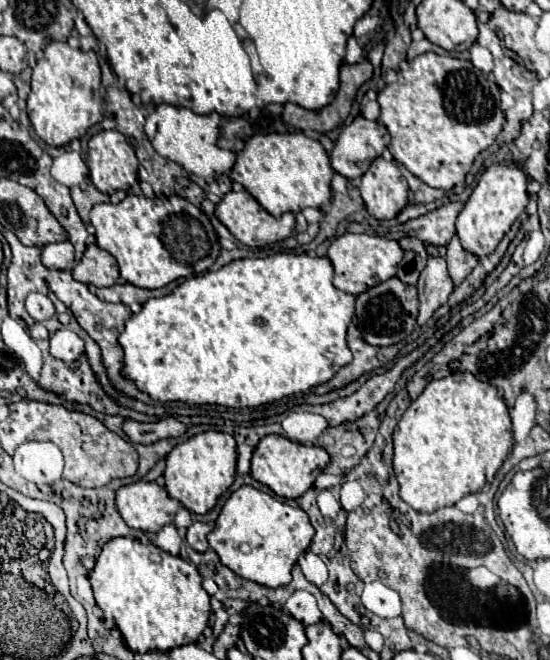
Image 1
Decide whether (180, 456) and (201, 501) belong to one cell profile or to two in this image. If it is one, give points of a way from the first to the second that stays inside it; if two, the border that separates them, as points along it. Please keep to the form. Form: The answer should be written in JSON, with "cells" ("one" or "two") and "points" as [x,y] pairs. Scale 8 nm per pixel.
{"cells":"one","points":[[192,477]]}

